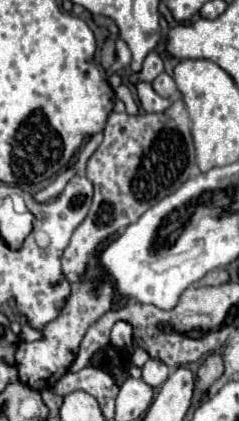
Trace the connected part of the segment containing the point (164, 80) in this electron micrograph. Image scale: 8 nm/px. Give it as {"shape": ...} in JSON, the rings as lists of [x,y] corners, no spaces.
{"shape":[[[161,73],[161,75],[159,75],[151,85],[153,85],[155,93],[161,95],[161,97],[165,97],[165,99],[173,99],[173,97],[177,95],[175,81],[173,81],[173,77],[167,75],[167,73]]]}

